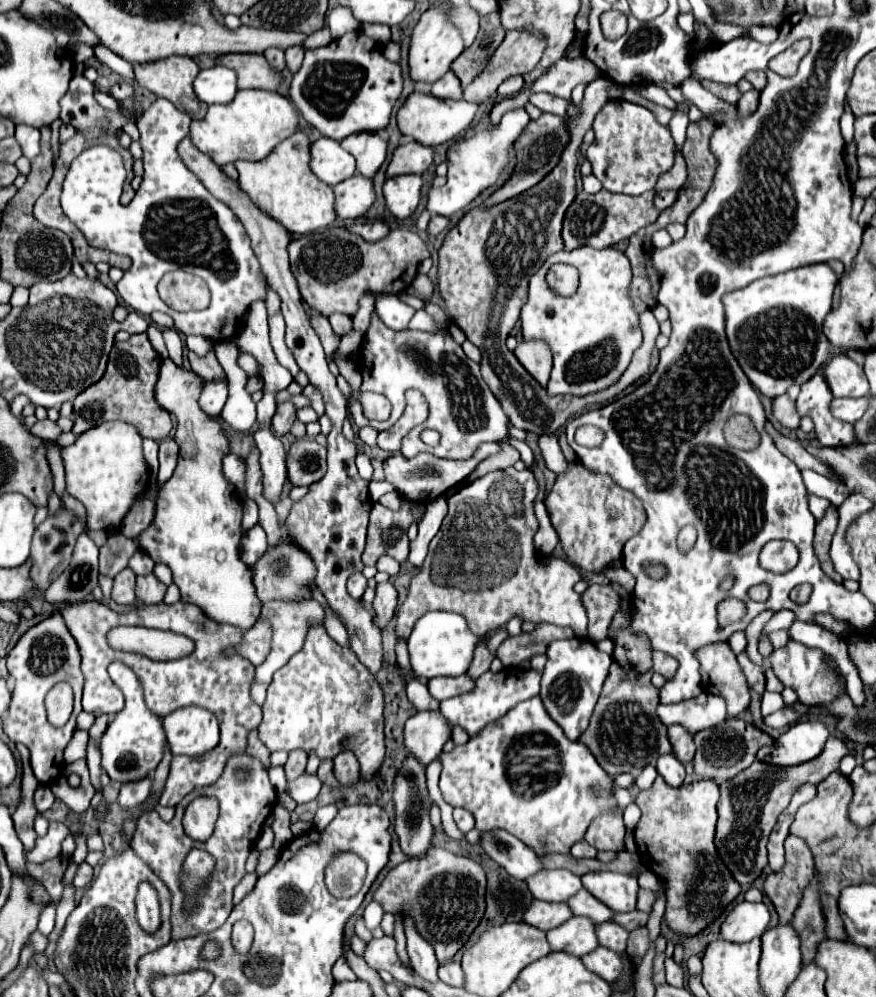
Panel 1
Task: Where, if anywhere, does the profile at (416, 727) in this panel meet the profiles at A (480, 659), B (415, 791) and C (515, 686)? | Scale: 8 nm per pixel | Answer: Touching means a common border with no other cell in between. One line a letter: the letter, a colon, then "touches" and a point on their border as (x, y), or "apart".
A: apart
B: touches (417, 760)
C: touches (444, 716)

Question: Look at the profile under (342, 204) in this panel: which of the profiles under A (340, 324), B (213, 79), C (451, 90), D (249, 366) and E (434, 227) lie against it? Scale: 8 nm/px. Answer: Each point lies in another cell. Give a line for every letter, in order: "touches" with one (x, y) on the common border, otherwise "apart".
A: apart
B: apart
C: apart
D: apart
E: apart

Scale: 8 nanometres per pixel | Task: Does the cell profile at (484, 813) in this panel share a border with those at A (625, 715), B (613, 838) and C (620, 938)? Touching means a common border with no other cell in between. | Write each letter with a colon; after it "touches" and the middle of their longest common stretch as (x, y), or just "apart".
A: touches (595, 758)
B: touches (596, 817)
C: apart

